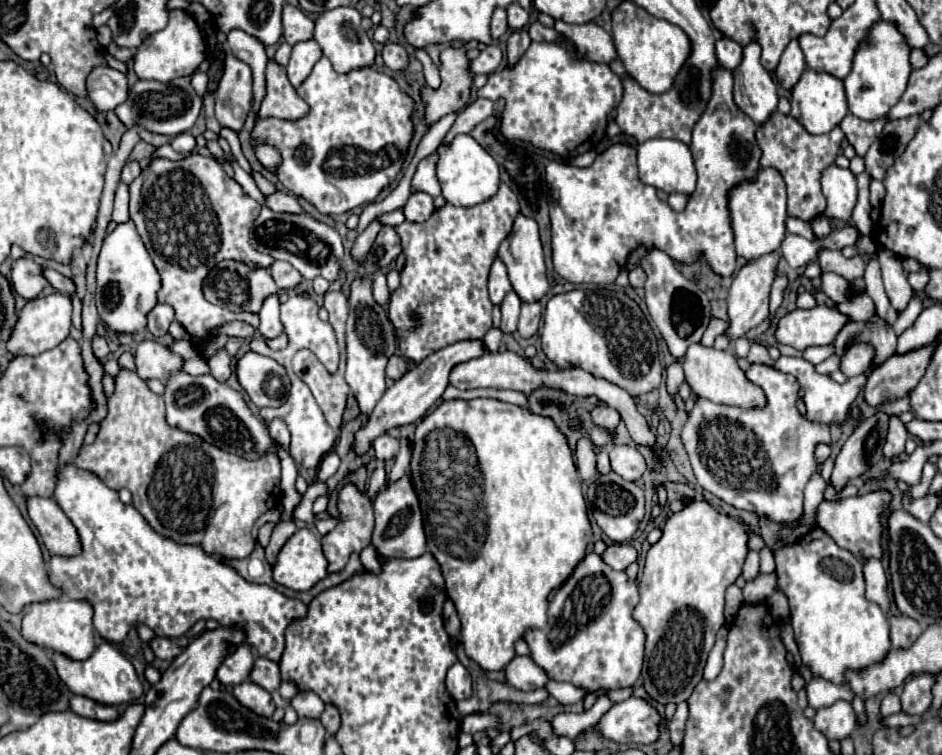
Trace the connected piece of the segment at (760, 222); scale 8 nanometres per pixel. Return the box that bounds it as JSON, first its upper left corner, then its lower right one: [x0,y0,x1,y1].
[729,168,787,260]

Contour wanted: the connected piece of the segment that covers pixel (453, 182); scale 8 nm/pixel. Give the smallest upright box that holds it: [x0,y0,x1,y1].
[437,134,499,206]

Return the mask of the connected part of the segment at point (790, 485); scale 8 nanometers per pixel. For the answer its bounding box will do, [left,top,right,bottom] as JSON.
[681,364,831,522]

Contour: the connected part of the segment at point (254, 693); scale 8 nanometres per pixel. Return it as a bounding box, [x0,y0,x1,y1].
[233,682,275,716]

